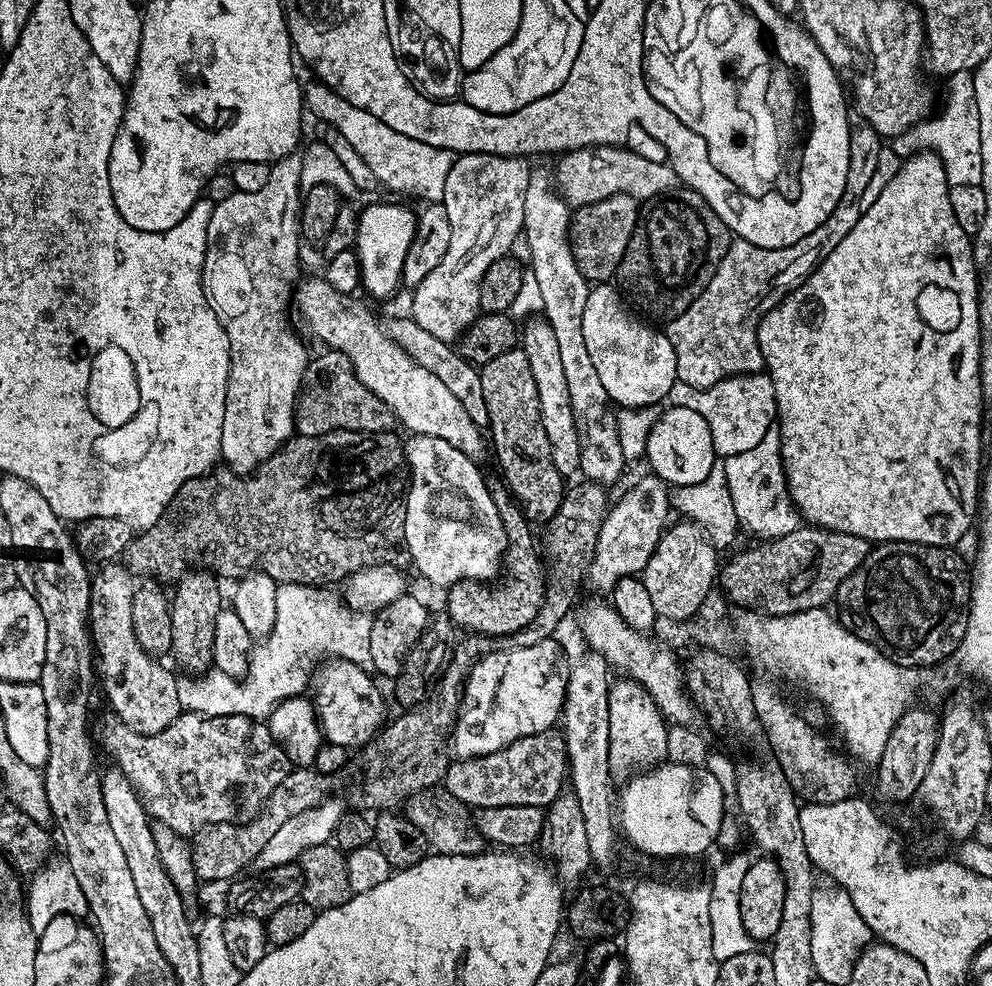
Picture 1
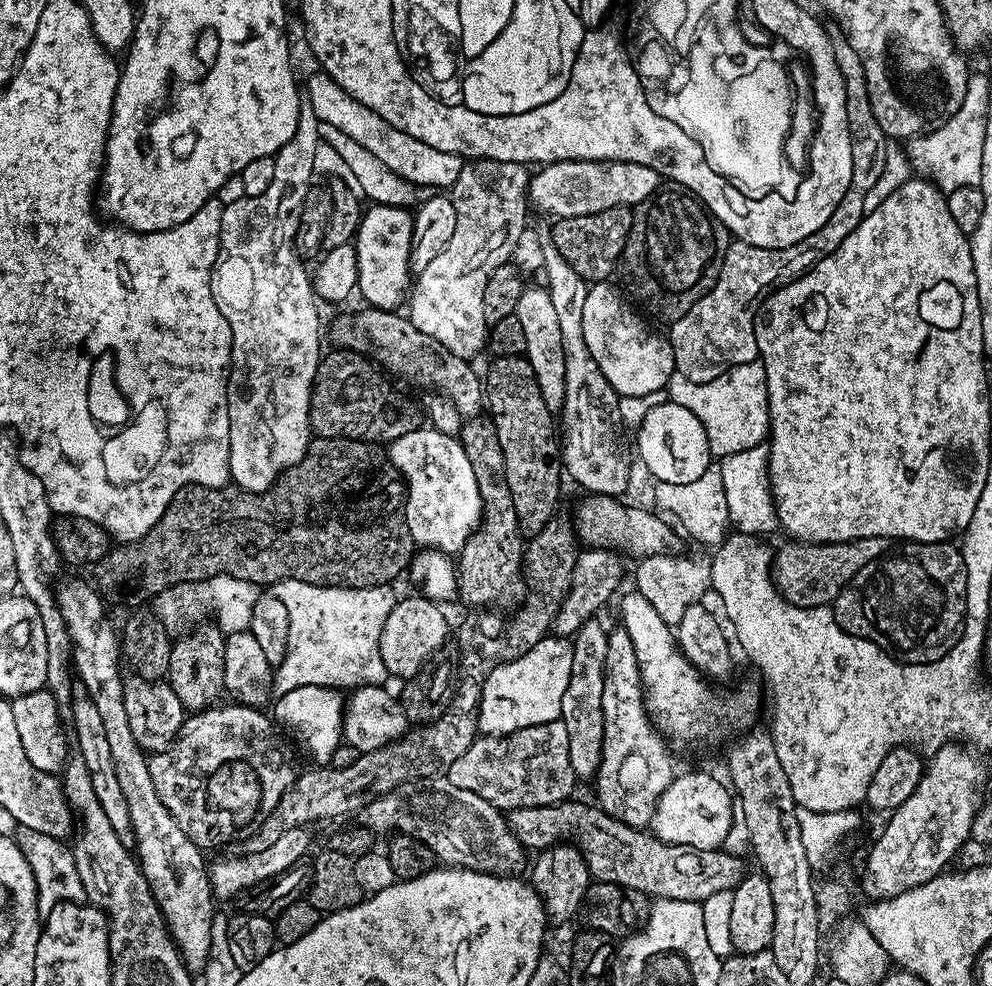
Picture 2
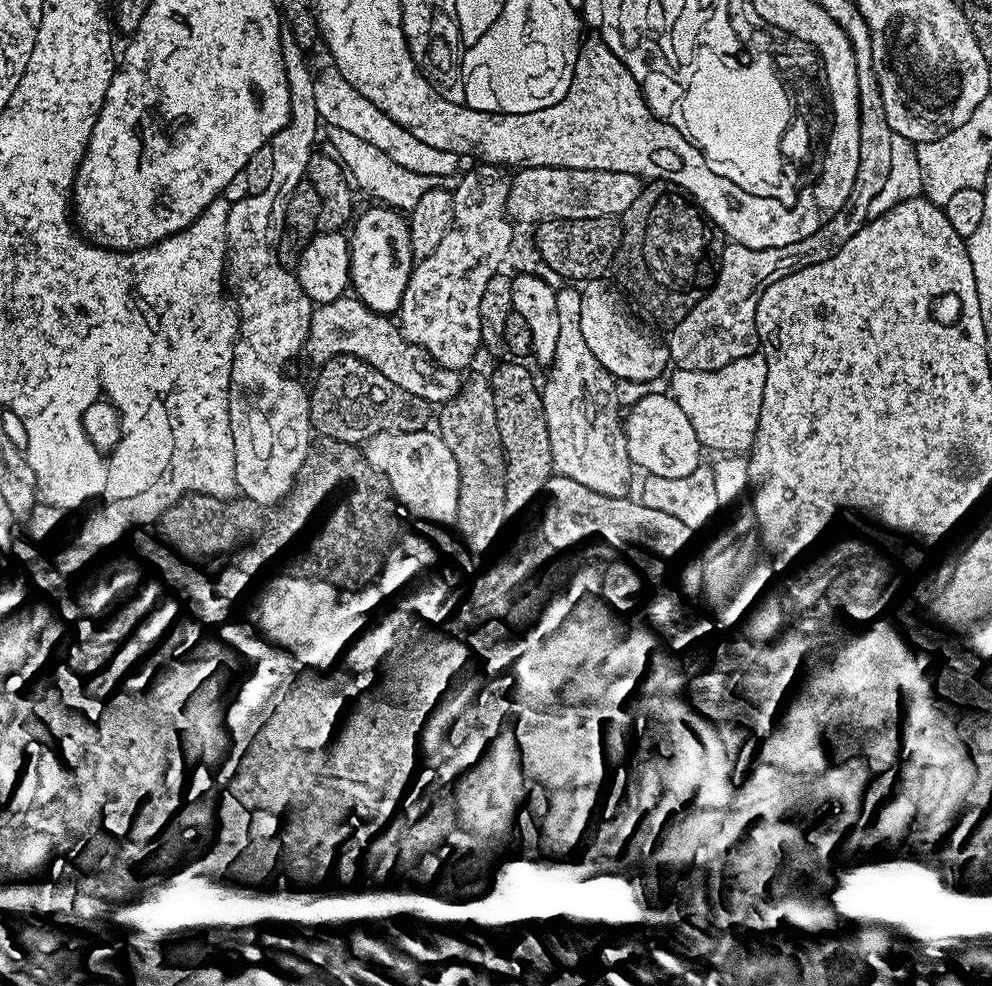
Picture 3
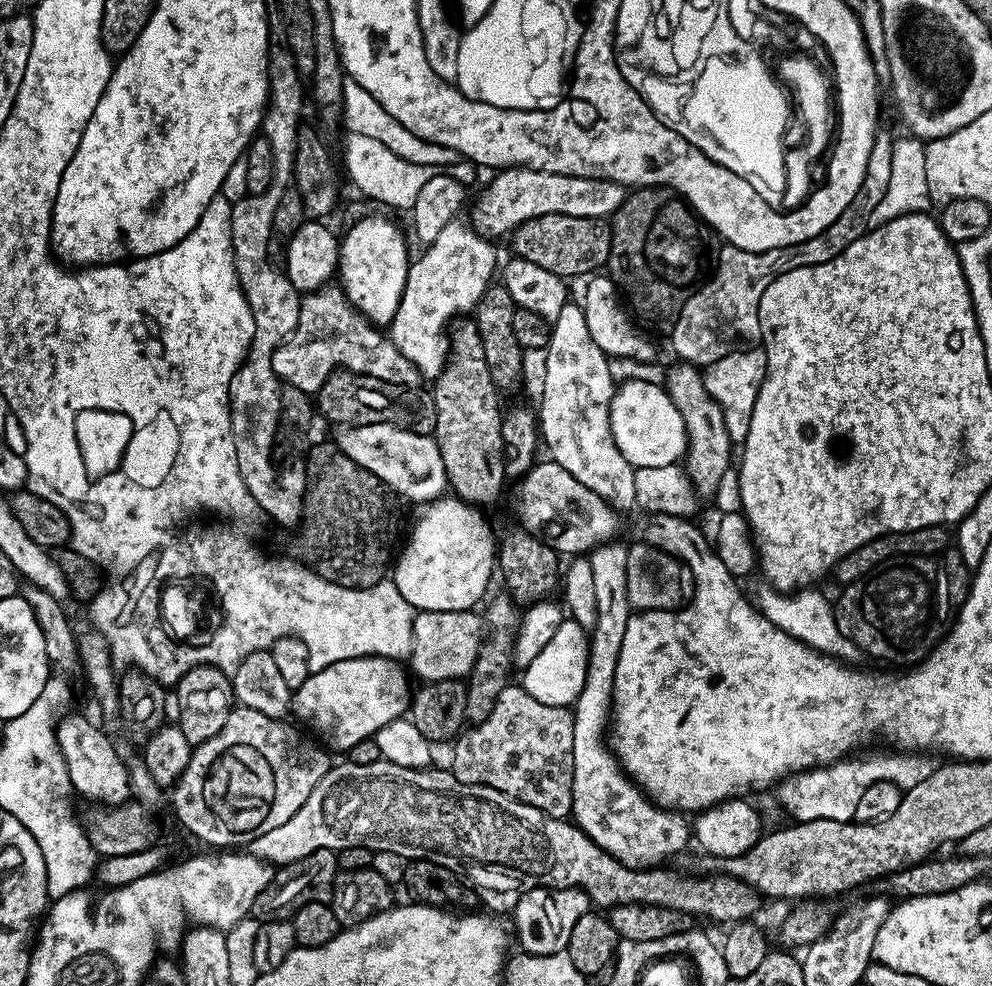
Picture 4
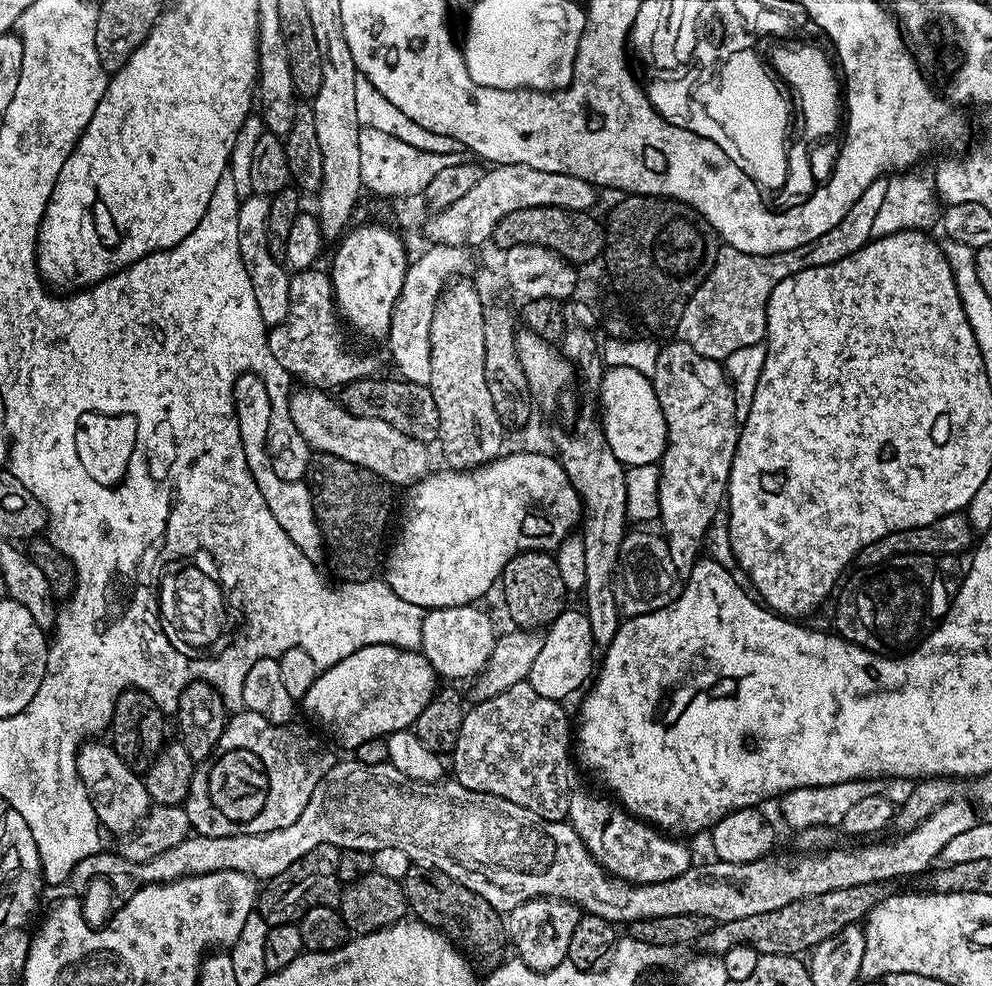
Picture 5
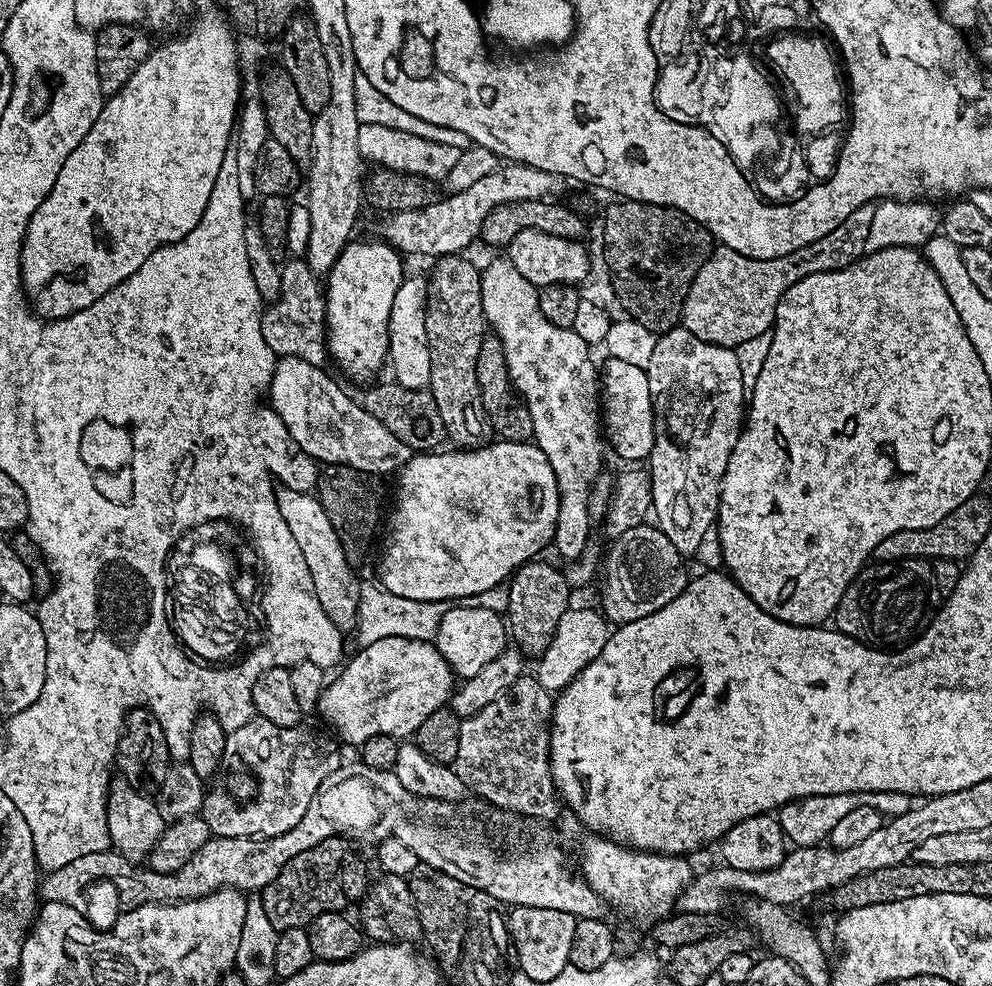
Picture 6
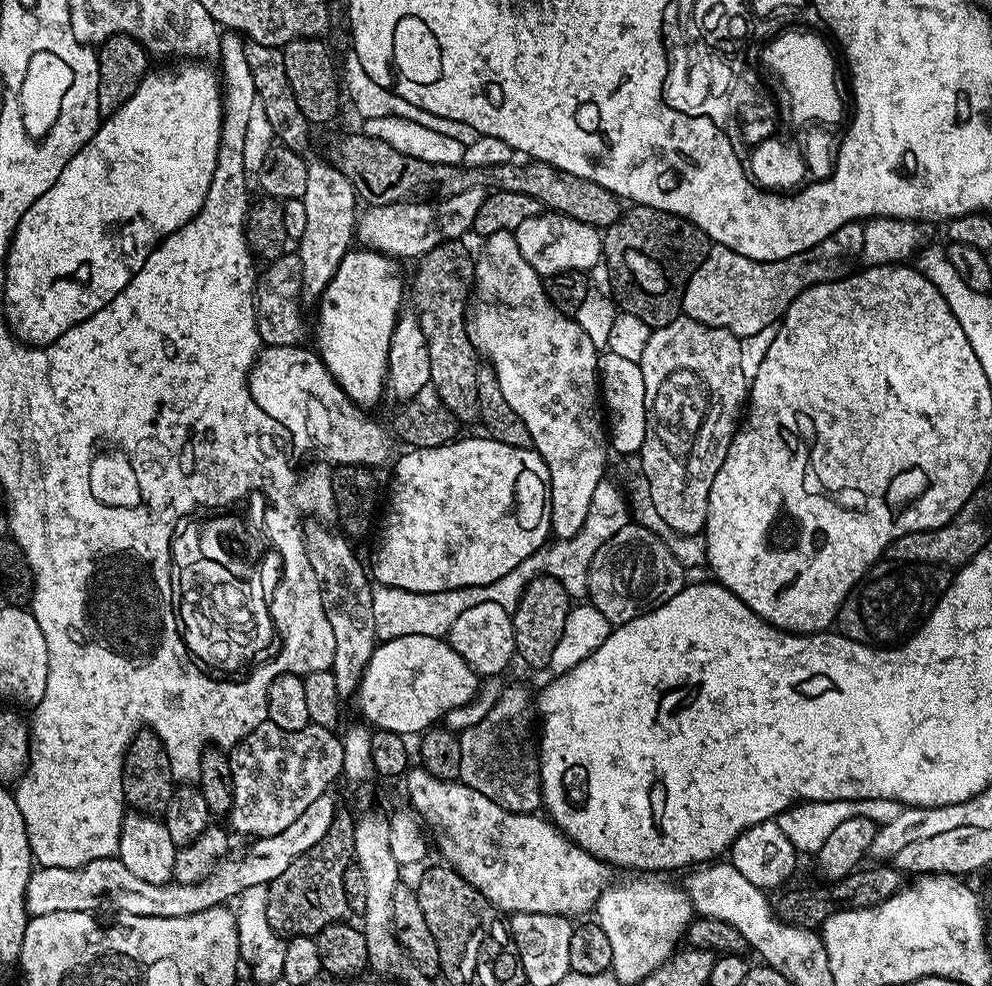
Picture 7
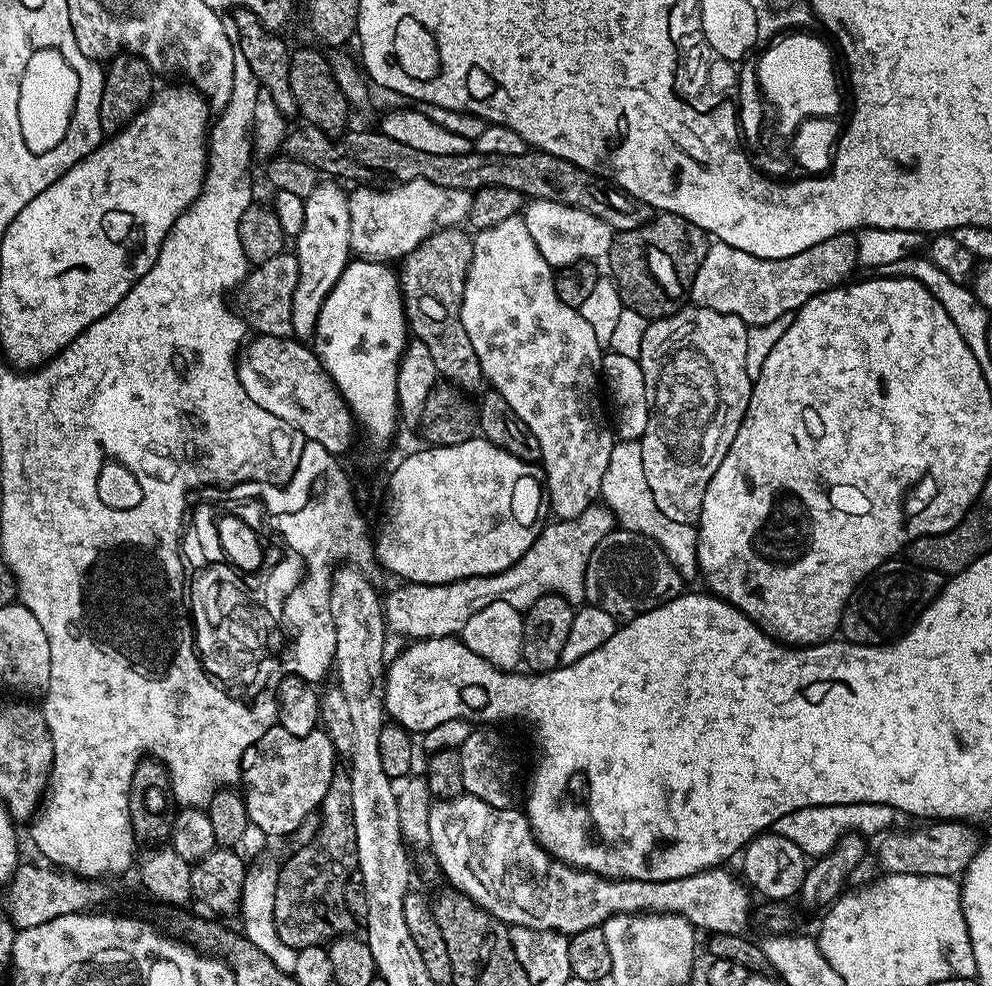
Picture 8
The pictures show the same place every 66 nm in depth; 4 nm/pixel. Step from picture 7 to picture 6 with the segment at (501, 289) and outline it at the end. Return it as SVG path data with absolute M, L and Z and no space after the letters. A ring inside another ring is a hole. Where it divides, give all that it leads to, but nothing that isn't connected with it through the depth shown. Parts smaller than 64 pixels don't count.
M506 258L496 260L487 269L486 267L480 274L480 285L482 286L482 310L484 311L484 319L487 327L490 329L491 335L498 337L502 342L502 354L506 354L506 370L508 376L512 379L512 386L516 389L520 399L523 400L526 410L530 410L530 418L532 419L532 440L542 450L542 454L546 454L546 458L550 462L550 470L554 470L554 478L558 482L558 490L560 491L560 505L558 506L558 522L554 530L554 538L551 547L556 548L556 552L565 562L573 562L583 554L584 550L589 547L588 535L591 534L592 528L589 525L592 522L590 517L590 495L593 489L592 479L600 470L600 451L606 448L605 441L602 439L602 384L598 379L598 368L592 365L592 356L590 346L586 341L575 333L573 328L563 328L562 326L554 326L554 322L550 322L550 318L546 318L546 314L542 314L540 309L540 293L537 285L532 284L526 278L522 278L522 274L518 274L518 270Z

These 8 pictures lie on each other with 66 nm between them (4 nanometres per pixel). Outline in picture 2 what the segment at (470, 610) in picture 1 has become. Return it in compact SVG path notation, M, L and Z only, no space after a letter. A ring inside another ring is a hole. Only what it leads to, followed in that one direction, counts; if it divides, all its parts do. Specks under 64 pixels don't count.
M481 414L463 421L458 439L464 447L466 458L470 458L474 482L478 484L478 494L484 503L480 527L475 529L472 539L467 540L458 554L458 600L469 604L472 610L484 608L487 604L501 604L504 608L515 609L526 595L522 575L526 536L520 530L514 498L510 498L510 486L506 486L506 462L502 458L502 446L498 446L498 434L491 419Z

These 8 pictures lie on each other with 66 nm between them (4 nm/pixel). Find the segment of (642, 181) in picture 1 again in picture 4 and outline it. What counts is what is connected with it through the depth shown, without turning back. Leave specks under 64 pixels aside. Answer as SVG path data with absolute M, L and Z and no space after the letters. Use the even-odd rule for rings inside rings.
M505 168L484 188L472 208L470 223L481 236L497 238L522 222L542 214L570 214L578 218L611 218L626 197L625 185L598 178L550 174L533 168Z

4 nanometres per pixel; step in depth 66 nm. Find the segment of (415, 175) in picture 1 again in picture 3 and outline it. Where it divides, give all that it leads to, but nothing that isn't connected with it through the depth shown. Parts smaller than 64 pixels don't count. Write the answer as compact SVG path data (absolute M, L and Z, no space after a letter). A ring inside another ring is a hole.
M335 66L327 67L315 73L316 81L314 82L314 106L318 106L318 114L325 125L357 126L356 124L360 124L358 135L363 140L368 140L370 146L378 146L382 154L398 162L398 166L406 170L414 170L414 174L426 174L439 178L439 176L448 176L461 167L462 160L452 160L452 152L426 146L426 142L418 142L418 138L414 138L410 130L398 126L398 122L382 114L382 110L378 110L378 106L370 102L370 98L358 94L358 90L354 90L354 86L350 86L350 82L342 78L342 74Z

